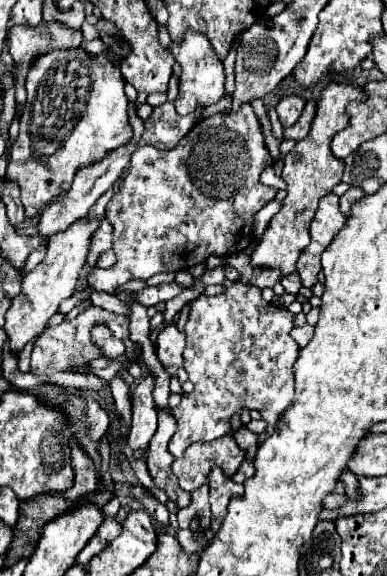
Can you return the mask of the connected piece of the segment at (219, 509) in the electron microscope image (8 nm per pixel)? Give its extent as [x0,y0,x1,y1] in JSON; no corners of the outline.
[207,467,243,533]

